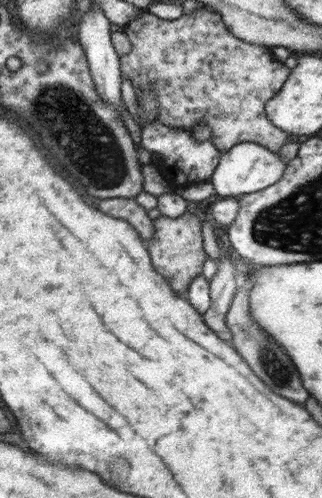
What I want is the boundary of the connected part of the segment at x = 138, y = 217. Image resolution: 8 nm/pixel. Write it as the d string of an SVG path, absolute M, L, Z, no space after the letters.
M107 198L97 202L97 208L101 212L107 212L109 216L118 217L133 225L141 238L149 240L154 233L152 220L147 217L146 209L141 208L134 199Z

